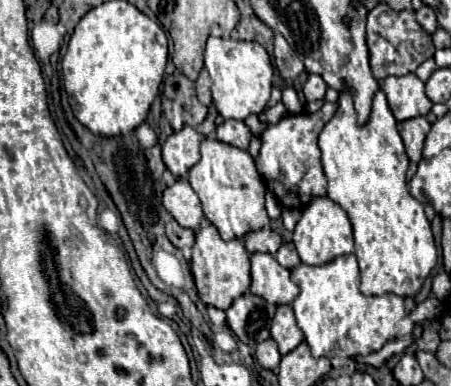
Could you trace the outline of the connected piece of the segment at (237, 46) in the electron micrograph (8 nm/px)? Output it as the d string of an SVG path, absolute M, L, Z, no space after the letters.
M211 36L205 48L205 68L213 80L213 104L223 118L245 120L249 114L259 114L267 106L271 96L273 66L261 44Z

